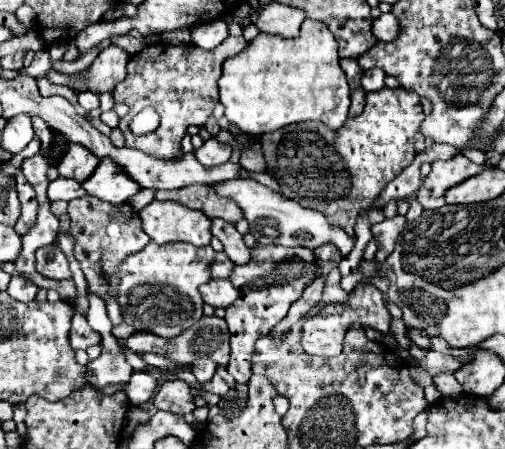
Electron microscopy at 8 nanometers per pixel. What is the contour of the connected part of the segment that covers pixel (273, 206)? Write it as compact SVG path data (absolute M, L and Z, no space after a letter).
M234 179L234 181L224 181L214 185L214 189L220 195L232 197L238 207L244 211L244 217L250 225L250 233L256 237L258 243L262 245L284 245L284 247L320 247L324 243L332 243L338 247L342 257L348 257L348 253L354 247L354 237L346 235L346 231L338 225L328 223L328 219L316 211L316 209L306 209L300 203L286 199L280 193L274 193L266 185L252 181L252 179Z

